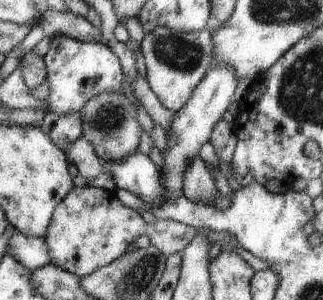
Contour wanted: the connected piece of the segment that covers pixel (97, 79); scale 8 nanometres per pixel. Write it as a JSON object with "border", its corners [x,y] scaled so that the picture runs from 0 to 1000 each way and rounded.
{"border":[[[207,120],[173,123],[130,197],[146,233],[142,267],[155,280],[155,320],[142,333],[149,373],[248,373],[257,350],[291,317],[310,317],[322,303],[381,303],[375,283],[384,257],[372,203],[322,143],[254,140]]]}

